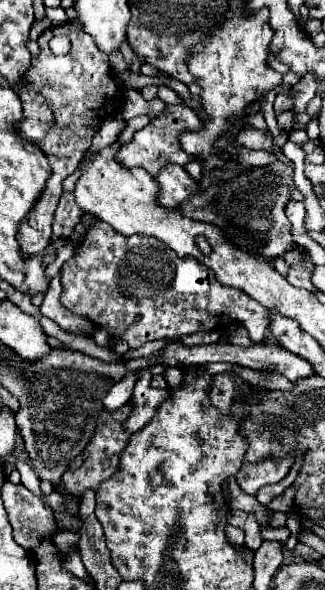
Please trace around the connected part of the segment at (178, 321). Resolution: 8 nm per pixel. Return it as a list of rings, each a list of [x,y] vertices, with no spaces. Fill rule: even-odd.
[[[94,219],[90,229],[86,231],[78,255],[74,255],[70,261],[62,265],[62,289],[64,289],[62,303],[66,309],[94,321],[98,327],[106,327],[112,337],[124,339],[132,349],[154,339],[170,339],[170,337],[190,335],[196,331],[218,329],[226,321],[242,321],[244,327],[248,329],[252,343],[258,345],[264,341],[264,333],[268,327],[266,307],[258,305],[254,299],[250,299],[250,295],[244,295],[238,289],[224,287],[218,283],[212,271],[208,271],[200,261],[192,257],[180,259],[174,251],[168,251],[158,239],[146,235],[122,237],[108,223],[102,223],[100,219]]]

